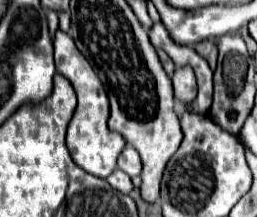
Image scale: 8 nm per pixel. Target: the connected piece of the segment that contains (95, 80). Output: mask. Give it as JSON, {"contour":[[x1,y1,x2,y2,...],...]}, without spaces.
{"contour":[[57,29,55,37,53,37,53,47,55,47,55,65,57,71,61,75,65,75,77,93,79,105,75,109,75,115,69,123,67,129,67,147,71,151,73,161,85,169,87,173,95,175,95,177,109,177,115,169,117,169,117,157,121,155,121,151,125,149,125,139,111,131,107,127,107,119,109,119,109,97,107,91,103,87,103,83,99,81,99,77,95,75,93,67,89,65,89,61,81,55,81,51,75,47,75,41,69,33]]}

